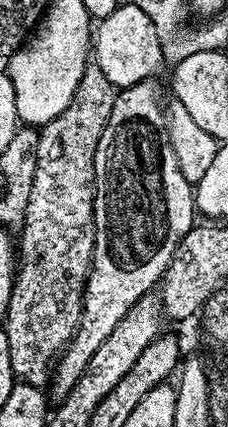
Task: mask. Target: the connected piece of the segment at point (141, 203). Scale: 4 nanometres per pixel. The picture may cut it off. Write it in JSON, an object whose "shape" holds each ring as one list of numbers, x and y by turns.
{"shape":[[152,79,142,80,140,84,132,84,130,88,118,91,111,118,107,118,107,126,103,130,103,138,99,138,99,150,95,154,97,182,93,194,97,227,93,266,85,287,83,314,77,332,51,372,51,396,57,402,64,400,79,378,83,378,87,362,91,362,95,350,107,342,107,334,123,322,127,310,131,310,131,306,135,306,135,302,139,302,145,293,154,291,160,285,179,242,183,242,187,230,191,230,195,223,195,188,187,182,187,178,183,178,183,170,179,170,177,155,169,141,167,112,163,104,161,108,161,92,153,83]]}

